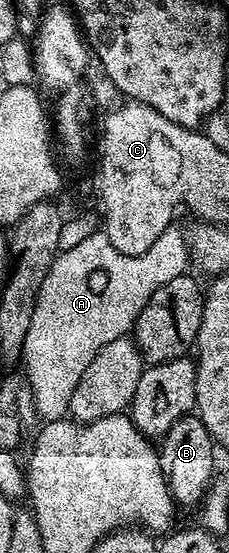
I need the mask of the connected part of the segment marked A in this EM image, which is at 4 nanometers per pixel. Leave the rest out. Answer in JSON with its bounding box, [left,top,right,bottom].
[21,224,191,423]

